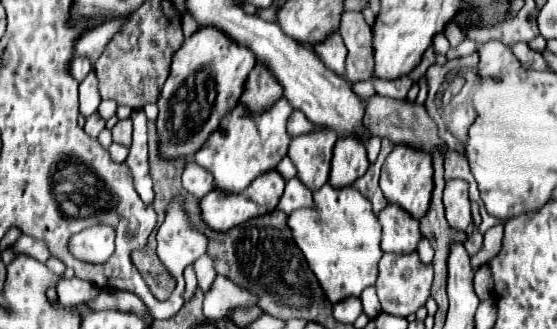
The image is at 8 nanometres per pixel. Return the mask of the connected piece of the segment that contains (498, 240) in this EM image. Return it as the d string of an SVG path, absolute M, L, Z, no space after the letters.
M498 224L494 228L490 228L486 234L484 234L484 244L482 244L482 250L470 258L470 264L474 270L478 270L482 264L486 264L486 260L494 258L498 252L500 252L500 246L502 246L502 234L504 234L504 226Z

